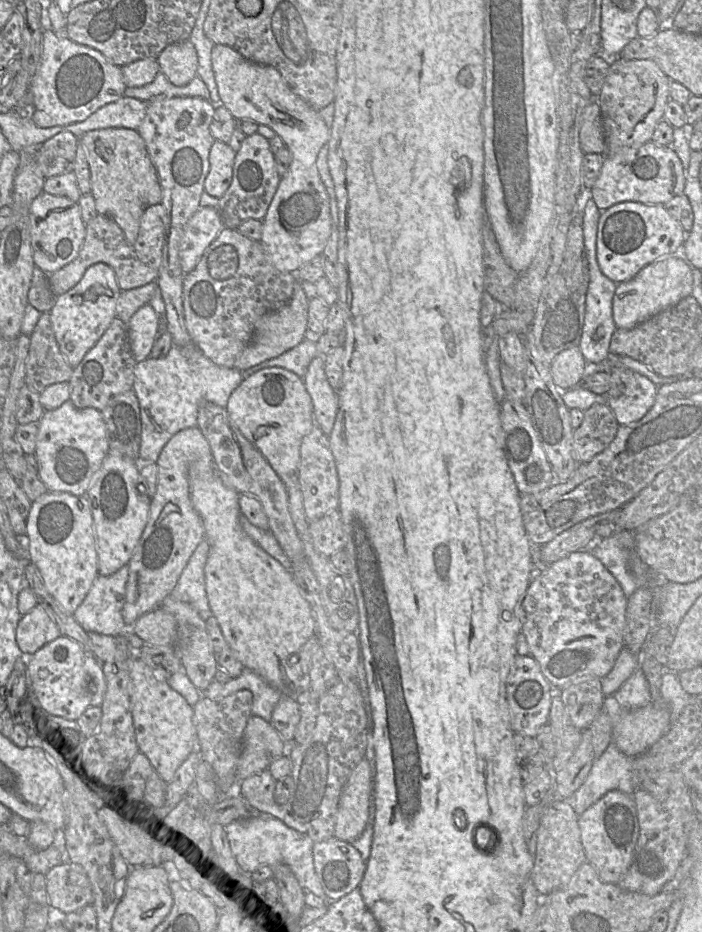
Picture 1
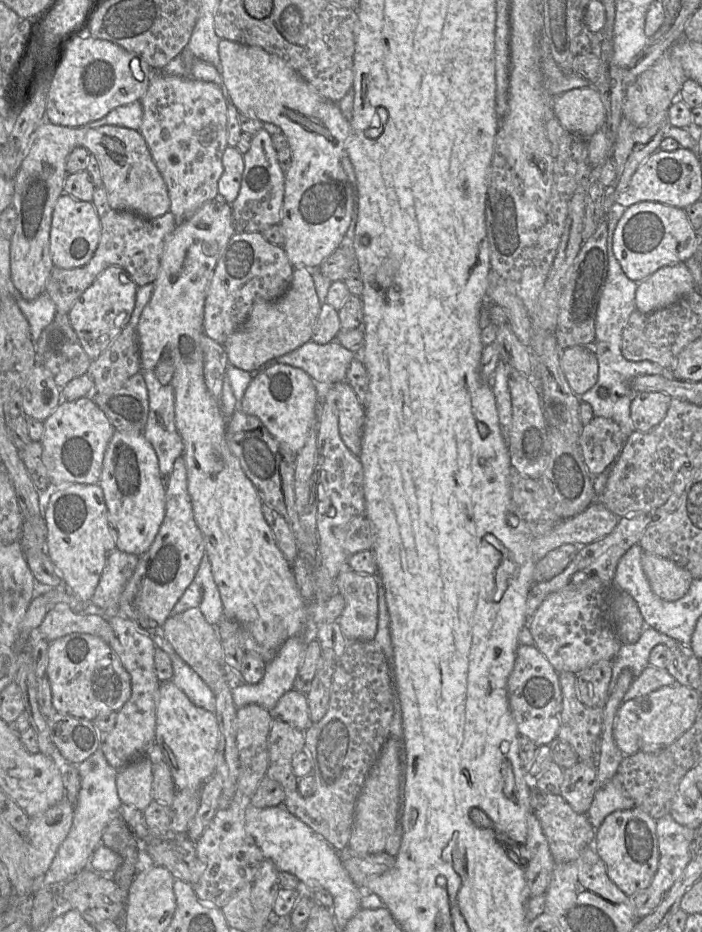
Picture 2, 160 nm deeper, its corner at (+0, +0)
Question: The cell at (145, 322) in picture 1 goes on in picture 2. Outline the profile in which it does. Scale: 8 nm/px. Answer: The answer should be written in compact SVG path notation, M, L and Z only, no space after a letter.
M221 200L204 203L189 218L176 224L167 238L160 268L154 281L154 291L144 308L137 328L141 371L155 370L161 361L172 360L175 397L175 423L184 443L188 492L195 521L205 541L205 552L211 563L214 581L219 589L224 617L235 620L246 629L259 645L279 649L288 639L302 634L309 642L316 637L318 627L336 621L345 607L345 599L337 594L324 602L307 603L296 585L291 564L277 546L274 534L266 522L256 488L242 470L239 460L226 442L228 420L220 404L209 392L204 378L204 353L201 346L204 333L204 307L218 259L230 238L236 233L231 205Z

